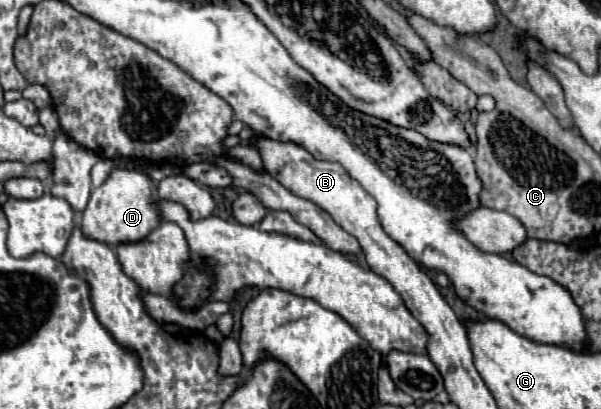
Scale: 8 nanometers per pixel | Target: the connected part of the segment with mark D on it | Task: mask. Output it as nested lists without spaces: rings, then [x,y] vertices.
[[[115,168],[111,176],[91,192],[89,204],[81,212],[79,228],[85,238],[103,244],[127,244],[145,240],[159,224],[159,210],[153,190],[153,180],[137,170]]]

